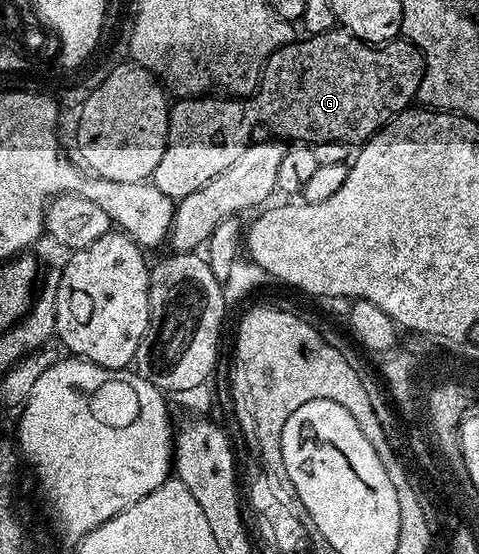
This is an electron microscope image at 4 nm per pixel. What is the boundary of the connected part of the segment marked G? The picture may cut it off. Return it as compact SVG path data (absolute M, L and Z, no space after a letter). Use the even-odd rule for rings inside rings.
M345 29L311 35L303 40L303 43L292 42L272 53L253 95L226 97L230 99L182 97L177 100L178 104L170 107L170 128L164 155L160 157L160 165L156 165L152 176L160 193L177 201L200 189L200 185L208 185L208 181L216 177L216 173L224 173L224 169L228 169L228 165L232 165L240 157L250 143L250 130L258 123L265 123L275 136L286 141L311 145L324 141L361 145L389 123L399 111L407 110L415 102L424 64L422 54L413 43L391 41L371 45L363 43Z

